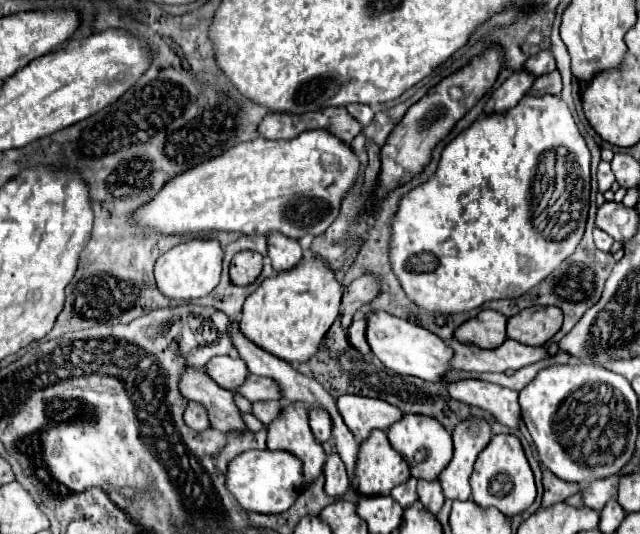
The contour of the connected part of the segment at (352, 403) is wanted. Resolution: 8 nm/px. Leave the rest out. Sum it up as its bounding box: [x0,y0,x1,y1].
[336,394,402,440]

